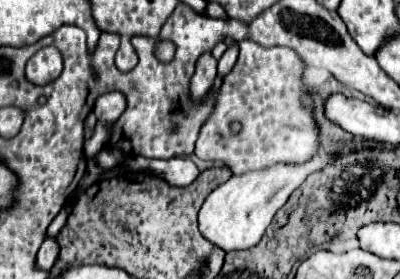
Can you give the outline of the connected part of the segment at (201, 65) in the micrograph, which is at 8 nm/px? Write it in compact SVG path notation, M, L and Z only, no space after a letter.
M207 52L197 60L197 68L195 68L195 74L193 74L191 86L189 86L191 100L203 98L209 92L209 88L213 86L215 76L217 76L217 60Z

